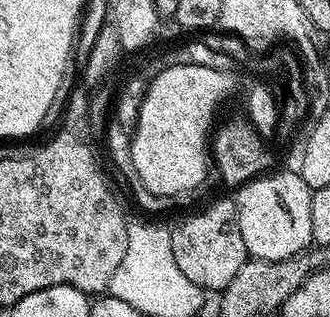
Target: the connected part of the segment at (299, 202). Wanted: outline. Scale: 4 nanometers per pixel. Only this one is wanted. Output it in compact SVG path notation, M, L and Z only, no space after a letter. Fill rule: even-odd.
M294 171L277 173L242 186L238 190L239 198L233 201L243 252L248 258L257 261L302 258L305 254L303 252L307 248L310 250L313 245L313 190Z

